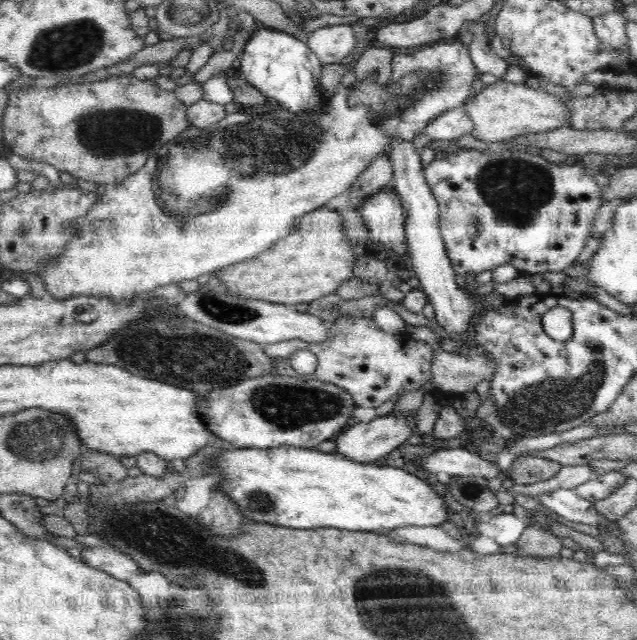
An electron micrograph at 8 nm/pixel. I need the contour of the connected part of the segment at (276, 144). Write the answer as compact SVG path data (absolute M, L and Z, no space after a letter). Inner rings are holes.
M458 38L435 42L412 54L395 54L391 67L393 71L390 80L384 85L374 83L376 76L373 75L367 78L371 82L356 79L348 87L340 84L338 92L328 96L322 108L316 113L293 113L276 106L261 110L237 110L235 113L228 113L220 122L211 124L208 128L188 127L171 143L160 147L154 154L148 156L147 163L138 172L108 187L108 190L102 194L104 200L100 199L100 204L96 203L96 208L92 208L92 212L88 211L88 216L83 216L84 220L80 220L80 236L76 236L76 240L71 240L72 248L67 248L68 256L64 256L60 264L52 263L52 268L44 267L44 276L39 276L44 281L47 296L58 300L78 295L103 296L114 300L131 299L140 292L150 291L172 282L180 283L184 280L196 279L200 274L211 274L232 263L254 258L258 253L270 248L279 238L286 236L294 227L297 218L324 207L324 204L332 200L334 196L346 193L372 162L378 158L388 158L394 143L412 142L416 134L424 132L428 122L466 103L470 96L470 88L476 82L479 72L478 67L470 58L469 45Z

